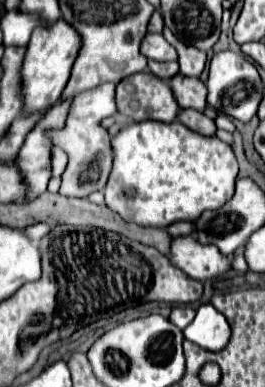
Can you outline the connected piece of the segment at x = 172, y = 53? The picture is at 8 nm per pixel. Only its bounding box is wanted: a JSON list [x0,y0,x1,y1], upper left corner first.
[141,35,177,61]

